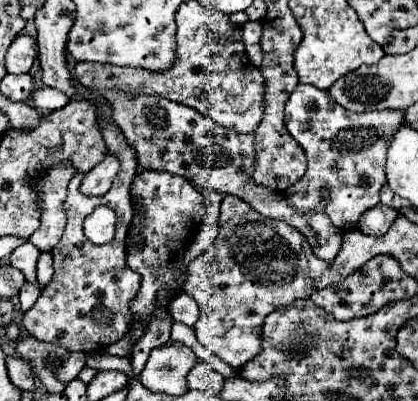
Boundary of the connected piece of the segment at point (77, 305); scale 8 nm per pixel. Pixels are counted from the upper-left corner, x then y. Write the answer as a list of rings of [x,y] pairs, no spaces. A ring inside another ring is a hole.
[[[110,124],[102,130],[104,140],[110,150],[120,160],[120,172],[114,180],[114,186],[104,196],[84,196],[80,192],[82,176],[74,176],[68,184],[68,196],[64,202],[68,222],[62,240],[52,250],[54,256],[54,276],[50,284],[44,288],[42,296],[36,304],[24,314],[22,326],[44,342],[56,342],[66,346],[70,352],[96,352],[104,350],[112,342],[118,342],[128,332],[130,310],[128,302],[136,296],[140,288],[140,278],[126,266],[126,236],[132,220],[132,202],[130,202],[130,184],[136,174],[136,156],[134,150],[128,148],[120,130]],[[98,206],[108,206],[116,212],[118,228],[116,238],[108,244],[94,246],[82,232],[84,218]]]

